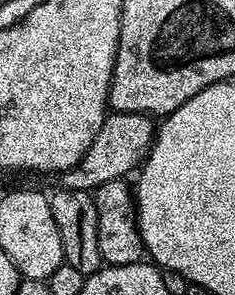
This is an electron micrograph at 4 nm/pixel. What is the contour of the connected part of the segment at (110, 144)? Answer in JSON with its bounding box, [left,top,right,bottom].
[58,111,156,191]

